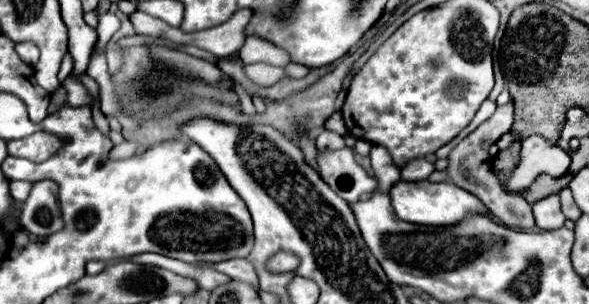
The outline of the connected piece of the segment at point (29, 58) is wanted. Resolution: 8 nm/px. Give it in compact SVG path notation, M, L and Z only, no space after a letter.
M20 43L20 45L16 45L16 53L28 65L36 65L38 63L38 57L40 57L40 49L36 49L36 45L32 45L32 43Z

